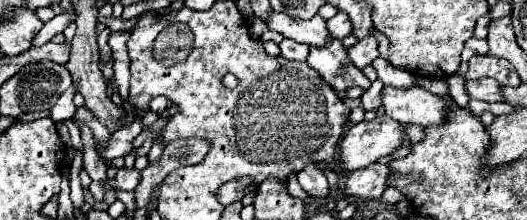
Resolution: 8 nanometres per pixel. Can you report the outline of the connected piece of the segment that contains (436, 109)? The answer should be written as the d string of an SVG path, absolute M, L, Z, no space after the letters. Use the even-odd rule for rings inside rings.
M385 85L381 91L385 115L399 123L417 123L429 127L441 123L445 117L445 101L421 87L399 89Z

